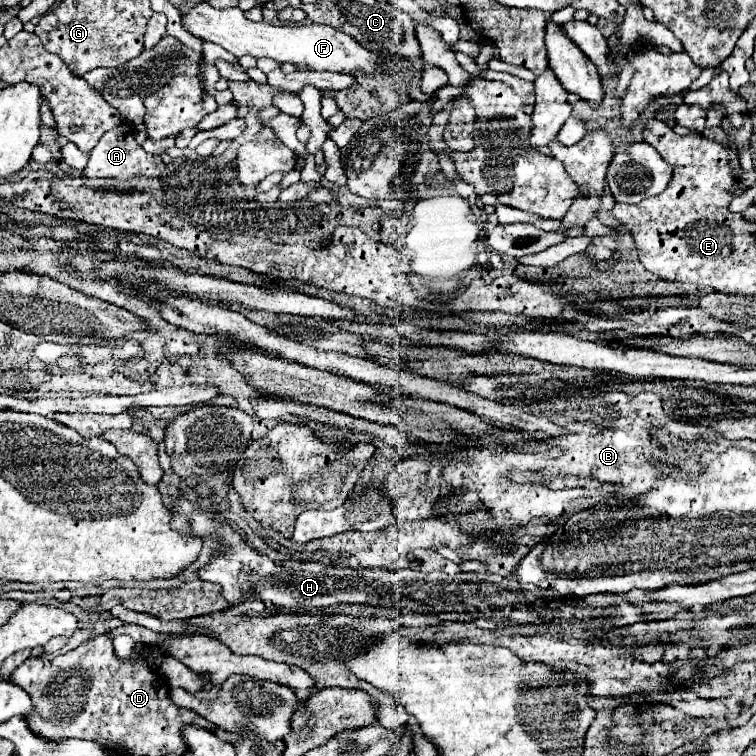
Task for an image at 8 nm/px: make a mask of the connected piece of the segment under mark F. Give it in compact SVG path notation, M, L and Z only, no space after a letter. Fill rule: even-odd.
M207 2L195 4L191 10L181 14L183 28L207 42L219 44L237 58L249 54L253 58L273 58L277 62L307 64L311 70L329 70L349 74L353 70L373 72L377 68L377 54L367 52L355 38L331 28L331 26L273 26L267 22L251 22L243 16L239 8L217 10Z

